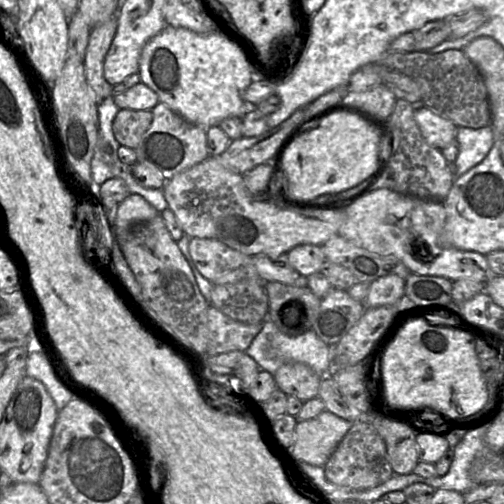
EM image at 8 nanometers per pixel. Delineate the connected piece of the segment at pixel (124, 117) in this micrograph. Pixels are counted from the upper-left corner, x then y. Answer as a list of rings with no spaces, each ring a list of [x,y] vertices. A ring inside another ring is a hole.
[[[120,109],[113,122],[113,133],[120,145],[136,149],[151,126],[151,110]]]

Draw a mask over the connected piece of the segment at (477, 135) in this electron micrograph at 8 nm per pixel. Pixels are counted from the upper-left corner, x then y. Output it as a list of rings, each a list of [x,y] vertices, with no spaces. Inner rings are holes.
[[[491,125],[482,128],[458,127],[456,139],[459,153],[455,164],[455,178],[481,163],[495,142],[495,134]]]

